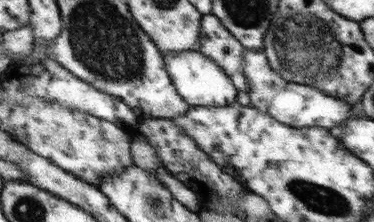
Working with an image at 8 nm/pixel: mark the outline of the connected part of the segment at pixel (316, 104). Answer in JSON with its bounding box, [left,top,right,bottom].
[244,49,358,130]

